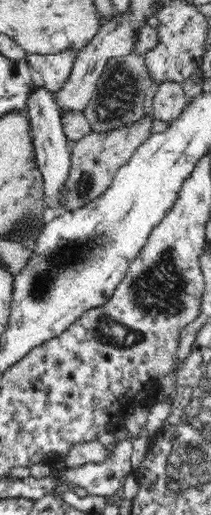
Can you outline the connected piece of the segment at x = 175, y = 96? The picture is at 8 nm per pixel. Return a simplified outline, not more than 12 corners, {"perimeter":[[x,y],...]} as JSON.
{"perimeter":[[163,82],[153,114],[173,122],[189,103],[183,84]]}

